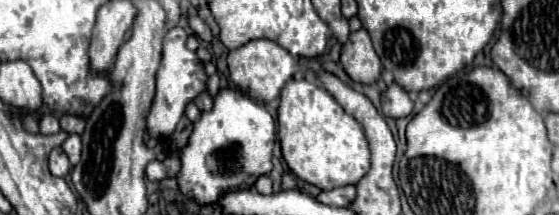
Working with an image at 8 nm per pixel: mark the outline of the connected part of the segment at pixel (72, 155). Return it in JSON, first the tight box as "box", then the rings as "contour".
{"box":[62,133,82,165],"contour":[[[70,133],[68,139],[62,143],[62,149],[66,151],[68,159],[72,165],[76,165],[80,161],[80,151],[82,151],[82,141],[80,141],[80,135],[76,133]]]}

